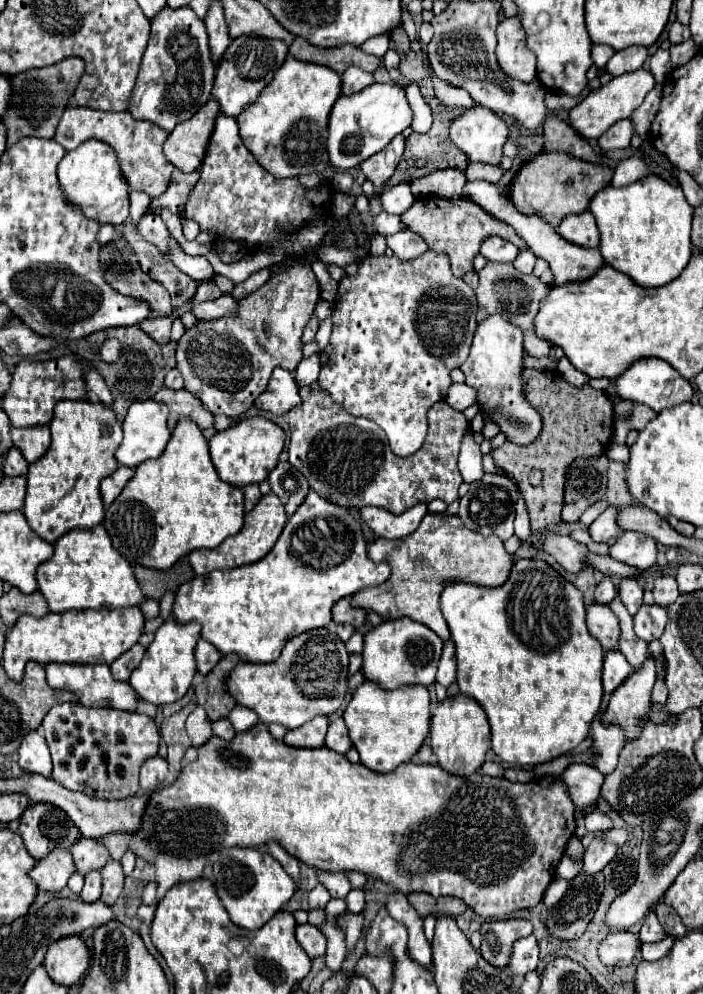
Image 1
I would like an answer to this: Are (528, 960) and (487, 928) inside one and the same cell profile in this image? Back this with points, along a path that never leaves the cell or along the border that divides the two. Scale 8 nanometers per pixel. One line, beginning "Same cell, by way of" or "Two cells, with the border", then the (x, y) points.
Two cells, with the border (508, 969), (511, 960), (511, 951), (513, 945), (518, 940), (521, 940), (522, 938), (527, 938), (530, 934), (533, 933)

